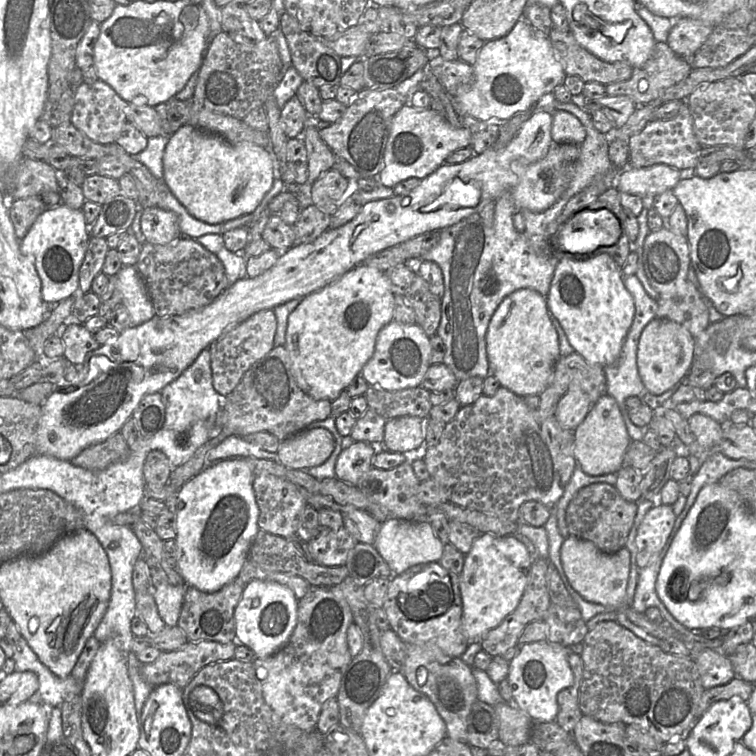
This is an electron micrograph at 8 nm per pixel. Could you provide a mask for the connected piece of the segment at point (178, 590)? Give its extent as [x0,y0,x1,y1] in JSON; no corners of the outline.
[151,579,186,626]

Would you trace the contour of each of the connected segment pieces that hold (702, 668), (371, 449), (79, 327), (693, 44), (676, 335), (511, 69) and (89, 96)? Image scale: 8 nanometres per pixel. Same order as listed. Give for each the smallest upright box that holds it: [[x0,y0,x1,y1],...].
[[693,649,736,690],[335,441,377,485],[61,323,101,365],[667,18,714,65],[637,318,695,395],[455,17,566,121],[70,79,128,145]]

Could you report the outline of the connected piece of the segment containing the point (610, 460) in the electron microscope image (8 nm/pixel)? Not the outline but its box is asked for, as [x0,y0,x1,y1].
[573,394,631,476]

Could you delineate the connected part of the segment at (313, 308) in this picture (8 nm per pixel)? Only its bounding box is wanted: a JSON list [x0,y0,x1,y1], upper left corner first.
[284,264,394,400]

